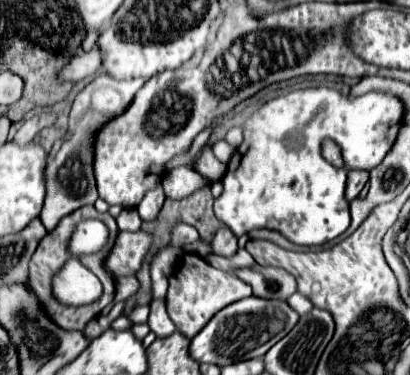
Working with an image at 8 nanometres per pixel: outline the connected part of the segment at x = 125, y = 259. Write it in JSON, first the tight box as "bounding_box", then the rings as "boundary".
{"bounding_box":[106,231,154,277],"boundary":[[[120,231],[116,245],[114,245],[110,257],[106,259],[108,273],[112,277],[134,275],[142,267],[142,261],[150,249],[152,239],[154,237],[146,231],[136,231],[136,233]]]}

